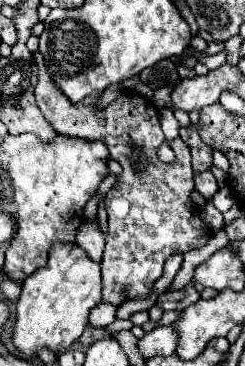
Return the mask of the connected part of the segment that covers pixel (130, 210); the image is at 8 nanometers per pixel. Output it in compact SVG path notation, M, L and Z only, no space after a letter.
M40 52L34 54L34 60L38 62L40 74L34 88L36 103L44 118L48 120L58 134L71 138L84 138L84 140L100 140L108 146L110 156L122 164L122 174L118 176L112 190L106 194L104 204L108 212L108 236L106 236L106 250L102 258L102 300L120 306L126 300L142 298L152 290L152 284L162 276L162 266L172 254L184 254L192 248L200 248L210 238L210 228L202 222L200 214L194 212L194 204L190 200L190 194L194 190L194 174L192 174L191 153L188 144L182 142L182 138L174 139L172 150L176 156L174 164L164 164L156 156L156 148L164 142L164 134L160 128L158 110L154 104L150 104L146 98L138 94L122 94L120 100L114 100L104 110L94 110L94 98L86 98L78 104L68 102L64 94L56 90L56 84L50 82L50 74L46 72L46 66L42 64Z

